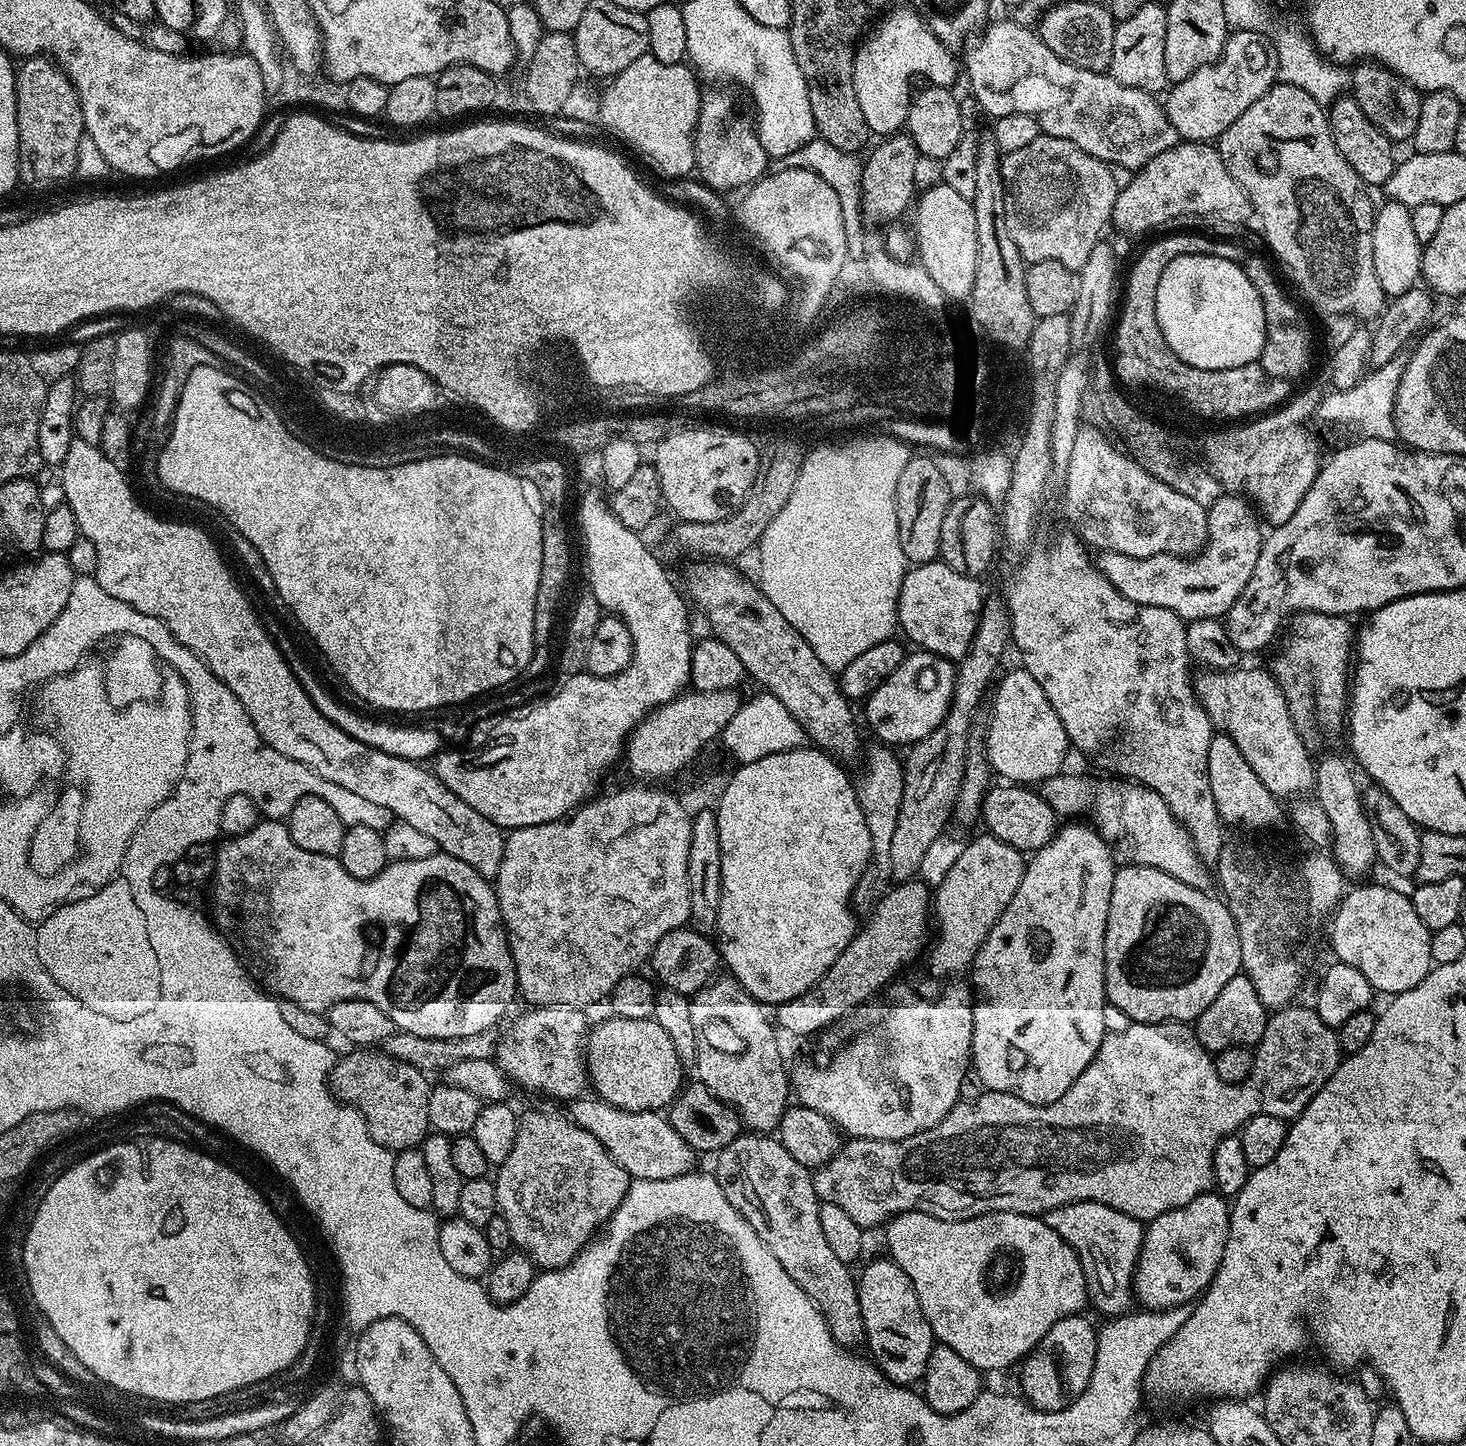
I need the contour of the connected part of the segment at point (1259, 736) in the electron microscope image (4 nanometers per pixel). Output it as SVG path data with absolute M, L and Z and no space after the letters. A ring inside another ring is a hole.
M1237 666L1227 672L1204 670L1195 677L1194 687L1200 704L1221 733L1227 733L1242 750L1250 770L1262 778L1262 786L1277 798L1300 798L1316 786L1314 756L1304 745L1305 737L1288 709L1280 684L1271 671Z

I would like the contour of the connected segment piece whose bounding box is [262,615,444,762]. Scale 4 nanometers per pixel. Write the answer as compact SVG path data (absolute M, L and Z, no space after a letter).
M264 616L262 623L264 631L271 637L276 644L276 648L283 654L284 660L287 661L291 672L298 678L300 685L306 690L311 701L314 702L319 713L334 722L340 730L346 732L350 737L355 738L363 745L374 746L375 749L382 750L383 753L390 754L394 757L400 757L403 760L414 760L424 762L424 759L433 759L443 747L444 739L435 731L432 726L394 726L386 722L372 720L359 712L352 709L347 704L339 701L332 694L330 688L320 681L317 671L304 660L299 650L296 648L293 640L290 638L287 630L270 616Z

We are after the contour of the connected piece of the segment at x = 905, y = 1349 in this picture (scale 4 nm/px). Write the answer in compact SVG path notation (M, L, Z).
M883 1258L884 1260L872 1260L865 1266L861 1272L858 1272L858 1298L862 1306L862 1322L864 1323L864 1339L866 1341L867 1355L871 1363L875 1364L877 1369L884 1375L885 1380L896 1386L912 1386L923 1381L924 1371L930 1362L930 1354L934 1347L934 1337L930 1330L930 1322L920 1309L918 1294L914 1294L914 1286L895 1260Z

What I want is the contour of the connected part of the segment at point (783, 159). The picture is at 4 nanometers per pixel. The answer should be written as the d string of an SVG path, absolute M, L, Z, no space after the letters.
M816 136L806 146L799 147L793 153L775 157L771 161L770 168L772 172L790 169L810 170L826 181L837 194L839 205L842 206L842 218L843 224L846 226L849 257L855 258L856 256L860 258L865 254L868 242L864 234L866 225L862 218L860 188L863 163L855 153L838 150L836 146L831 146L830 143Z

